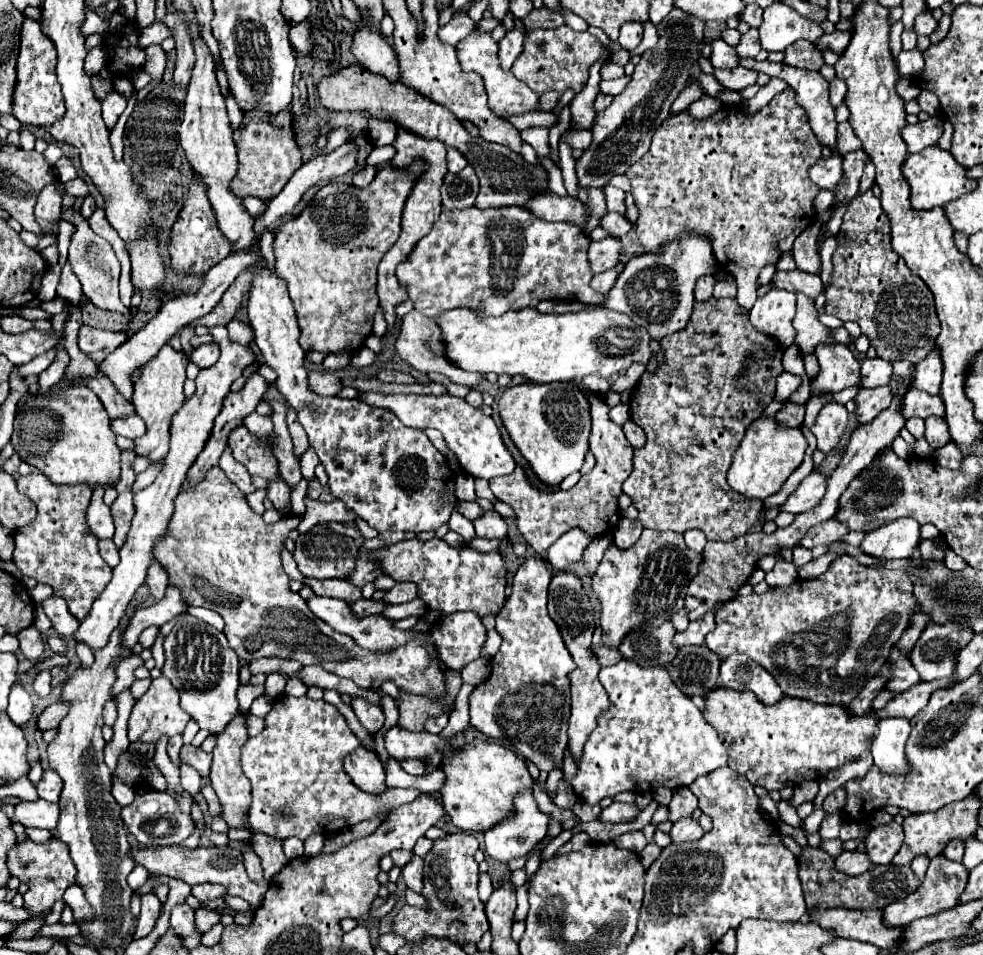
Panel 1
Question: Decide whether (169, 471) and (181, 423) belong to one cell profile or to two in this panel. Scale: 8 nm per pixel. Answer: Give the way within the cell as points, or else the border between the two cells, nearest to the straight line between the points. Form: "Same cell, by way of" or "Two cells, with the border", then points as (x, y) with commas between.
Same cell, by way of (176, 447)

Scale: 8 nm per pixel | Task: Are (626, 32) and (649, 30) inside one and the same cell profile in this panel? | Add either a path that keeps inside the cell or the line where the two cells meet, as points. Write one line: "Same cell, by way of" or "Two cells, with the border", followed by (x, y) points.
Two cells, with the border (632, 52), (641, 44), (643, 38), (642, 23)

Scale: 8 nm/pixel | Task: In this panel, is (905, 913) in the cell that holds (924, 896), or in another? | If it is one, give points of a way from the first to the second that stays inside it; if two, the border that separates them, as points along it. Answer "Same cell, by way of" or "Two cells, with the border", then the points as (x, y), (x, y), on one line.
Same cell, by way of (918, 908)

